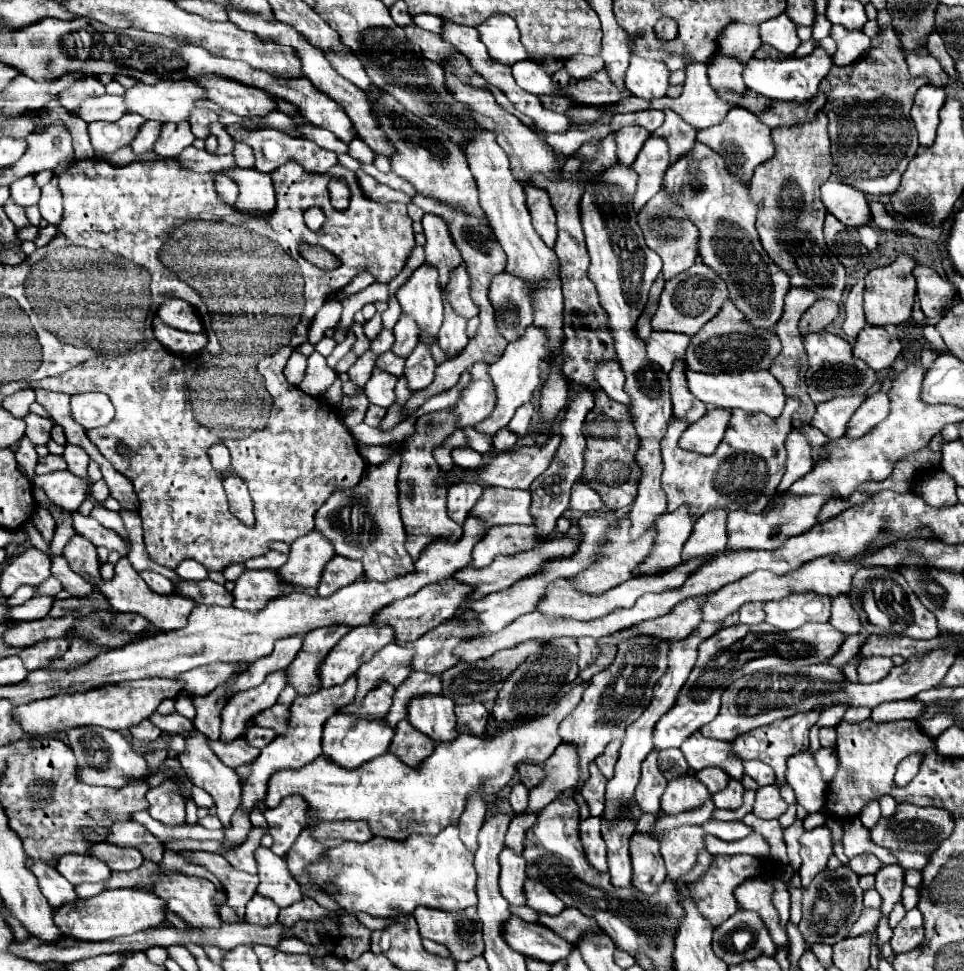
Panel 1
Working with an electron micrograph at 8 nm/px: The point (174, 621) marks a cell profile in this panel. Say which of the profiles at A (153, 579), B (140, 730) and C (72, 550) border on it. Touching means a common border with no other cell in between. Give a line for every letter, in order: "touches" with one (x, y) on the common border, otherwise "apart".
A: touches (151, 588)
B: apart
C: touches (90, 575)

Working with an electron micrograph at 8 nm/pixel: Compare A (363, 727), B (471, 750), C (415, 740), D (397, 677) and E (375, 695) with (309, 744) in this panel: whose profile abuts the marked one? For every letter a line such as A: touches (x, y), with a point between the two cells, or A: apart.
A: touches (323, 729)
B: touches (285, 768)
C: apart
D: touches (356, 686)
E: touches (345, 705)

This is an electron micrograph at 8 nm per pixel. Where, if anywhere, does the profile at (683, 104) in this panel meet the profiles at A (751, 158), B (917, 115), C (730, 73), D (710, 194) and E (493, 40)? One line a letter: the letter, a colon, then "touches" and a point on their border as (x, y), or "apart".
A: touches (718, 122)
B: apart
C: touches (708, 78)
D: apart
E: apart

